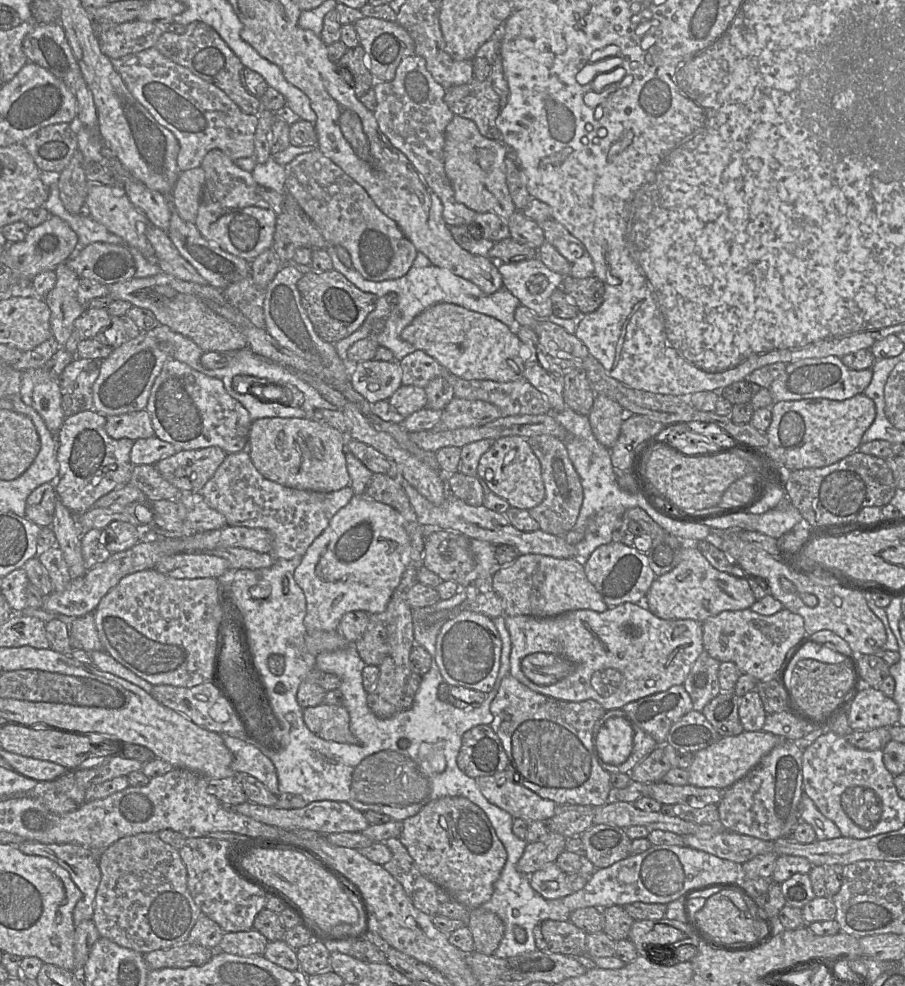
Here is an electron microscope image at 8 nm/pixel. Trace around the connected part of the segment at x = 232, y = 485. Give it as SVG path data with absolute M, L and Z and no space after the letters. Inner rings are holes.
M244 451L227 454L200 493L207 504L223 514L229 526L264 528L273 535L275 559L304 556L312 542L327 528L333 516L355 496L350 486L333 492L298 490L263 477Z

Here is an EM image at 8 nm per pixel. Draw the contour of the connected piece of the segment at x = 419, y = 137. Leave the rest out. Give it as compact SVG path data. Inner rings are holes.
M418 55L404 58L397 67L394 79L376 82L373 90L377 100L373 113L380 130L411 161L441 200L445 223L449 227L475 223L477 212L456 201L453 187L445 172L445 132L454 113L444 101L446 89L427 70L424 58Z

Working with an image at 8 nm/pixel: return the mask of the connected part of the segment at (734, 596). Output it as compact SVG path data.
M684 543L679 563L668 573L655 578L643 604L661 619L692 619L703 623L723 611L749 609L756 600L746 577L717 570L696 545Z

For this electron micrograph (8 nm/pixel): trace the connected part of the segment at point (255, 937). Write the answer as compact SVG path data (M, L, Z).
M254 928L241 932L225 932L218 951L239 956L263 955L268 940Z

